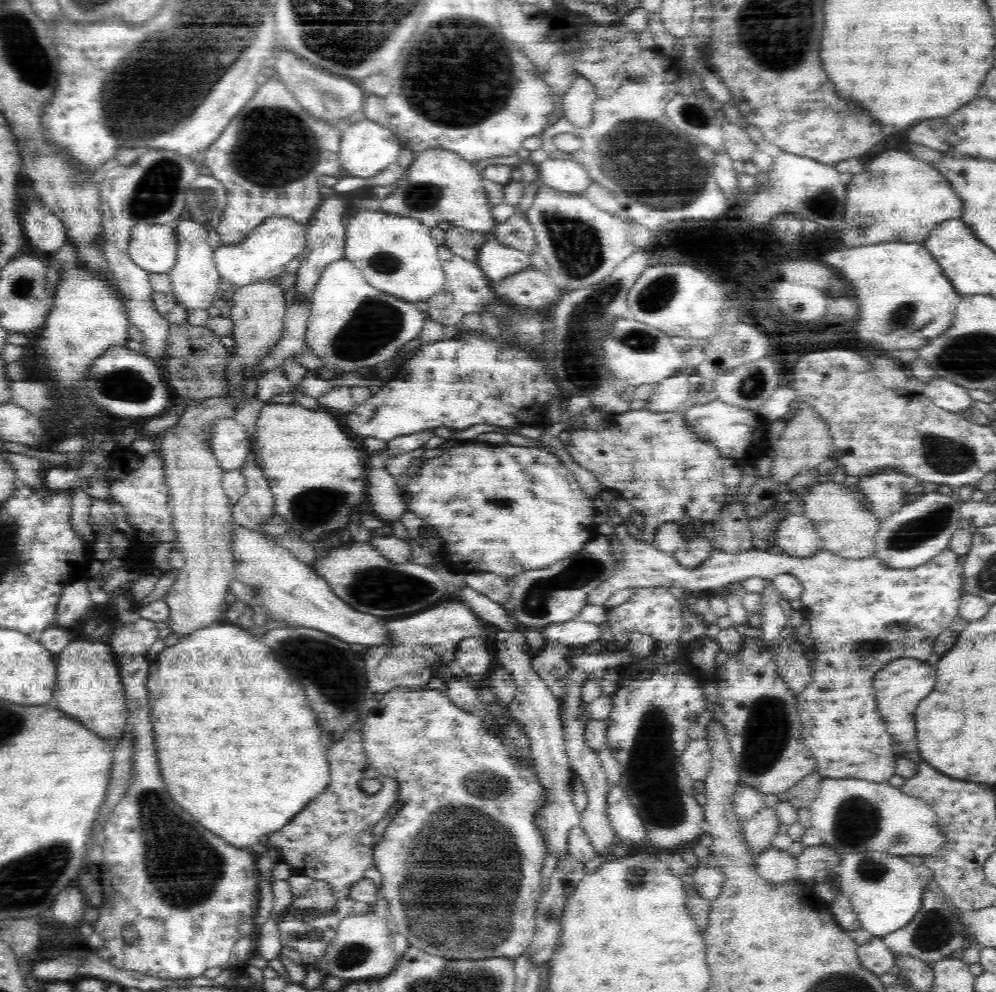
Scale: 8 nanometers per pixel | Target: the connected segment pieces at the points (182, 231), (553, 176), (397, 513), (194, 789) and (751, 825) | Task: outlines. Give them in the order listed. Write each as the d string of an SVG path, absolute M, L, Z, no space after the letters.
M187 213L182 214L180 220L174 225L178 256L176 256L176 265L167 272L172 283L171 293L176 299L176 304L182 304L188 311L197 308L207 310L212 301L219 296L216 289L221 277L213 260L215 248L210 247L206 241L208 229L194 221Z
M543 158L537 162L539 175L544 186L579 195L593 182L588 170L576 159Z
M384 451L369 458L372 469L366 474L367 510L374 512L378 520L392 525L393 522L401 520L407 508L398 480L386 471L388 458L389 455Z
M211 624L206 628L196 630L192 634L169 641L168 645L157 654L156 659L151 662L147 689L150 692L150 712L154 718L154 730L158 734L156 746L160 756L160 773L164 780L164 786L171 798L174 798L186 812L194 814L208 830L216 832L218 836L226 838L230 844L242 848L248 844L256 844L262 838L268 838L266 834L272 834L280 828L284 828L300 810L306 808L310 800L314 800L322 790L326 790L330 782L329 757L327 756L328 745L326 733L320 726L306 702L306 694L286 668L274 658L272 650L268 648L263 634L250 634L234 624Z
M762 807L751 819L743 823L741 836L744 838L746 845L750 847L750 851L758 856L766 847L770 847L772 837L780 828L780 821L776 815L775 807Z

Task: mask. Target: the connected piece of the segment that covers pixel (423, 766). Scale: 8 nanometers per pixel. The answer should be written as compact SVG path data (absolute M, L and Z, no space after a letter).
M396 687L383 694L380 702L363 712L361 719L363 720L362 743L366 760L382 776L394 778L399 784L396 803L400 805L400 808L383 835L378 837L374 844L374 867L381 872L382 892L386 894L386 900L390 902L390 906L402 906L400 918L424 918L424 922L420 924L394 924L393 930L408 938L408 947L416 946L416 948L426 950L428 954L438 954L448 960L450 958L478 960L478 958L492 958L492 956L516 960L518 956L526 955L526 950L536 934L535 910L543 893L540 871L547 855L547 845L544 844L543 834L535 823L535 816L545 805L545 790L533 770L533 761L529 752L530 738L523 731L523 726L517 720L504 718L506 730L503 730L502 726L498 730L500 734L495 734L489 724L486 724L478 715L469 713L450 701L447 693L435 689L408 689L408 687Z

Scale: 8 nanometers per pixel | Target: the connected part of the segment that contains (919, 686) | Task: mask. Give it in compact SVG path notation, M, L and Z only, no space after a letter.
M897 658L875 674L871 689L875 695L878 712L886 721L887 731L894 736L894 739L904 742L916 738L914 710L918 702L930 694L934 684L936 684L936 670L920 659Z

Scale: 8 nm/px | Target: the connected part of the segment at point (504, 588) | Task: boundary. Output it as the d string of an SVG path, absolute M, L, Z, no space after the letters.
M474 572L465 579L467 586L500 605L508 603L511 598L512 590L506 577L493 572Z

